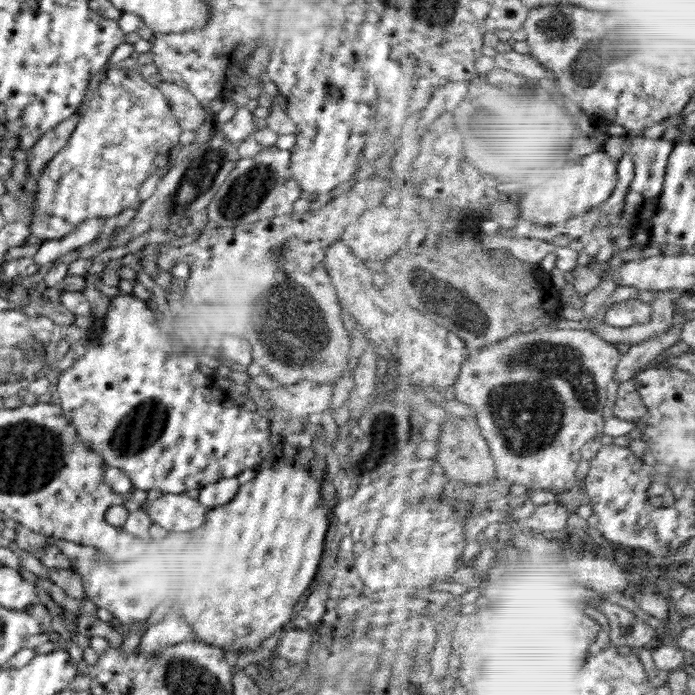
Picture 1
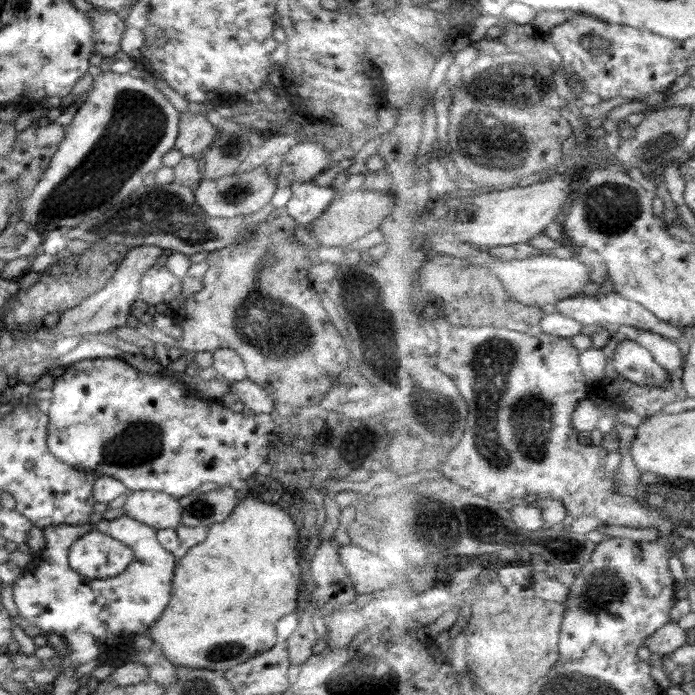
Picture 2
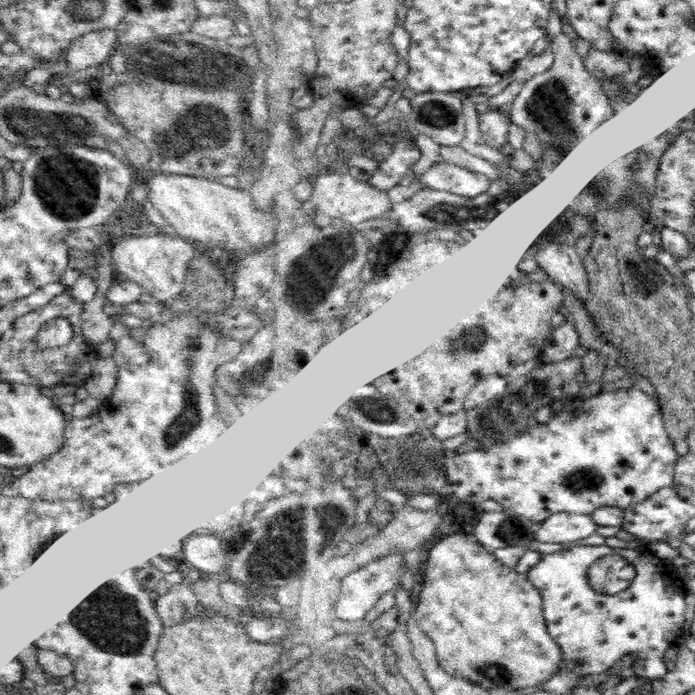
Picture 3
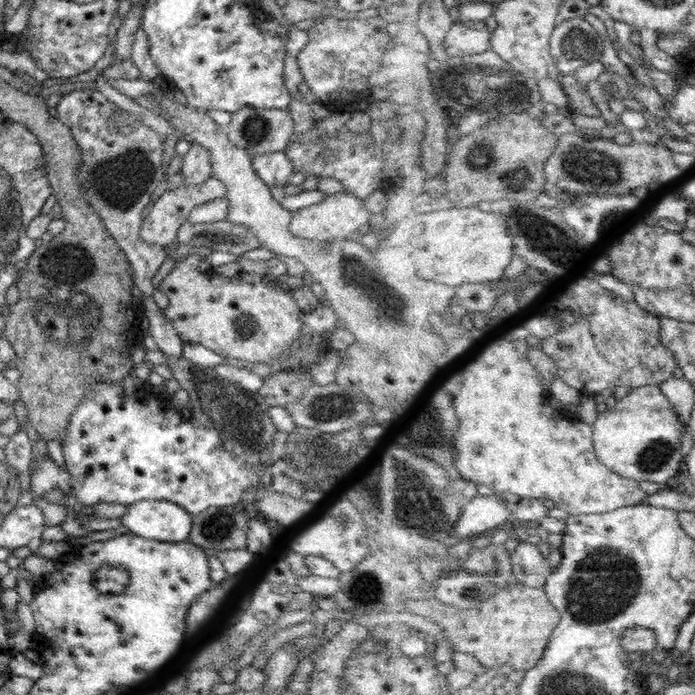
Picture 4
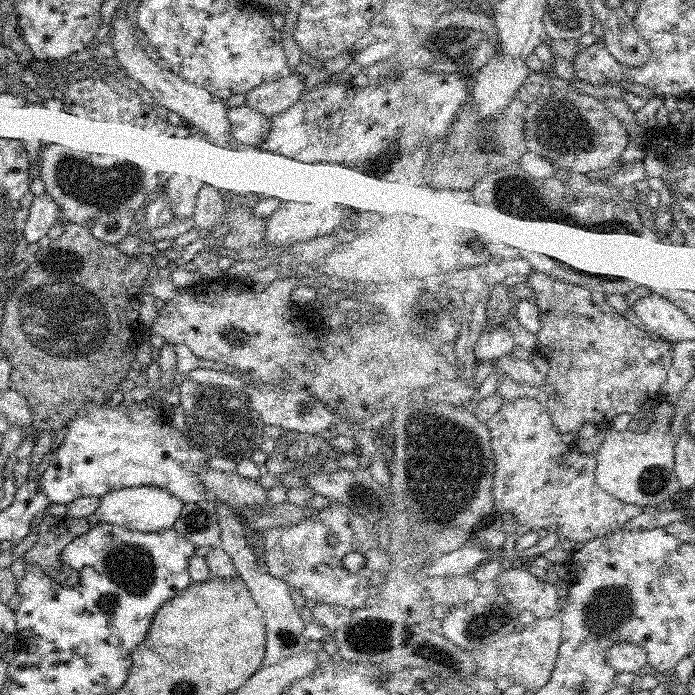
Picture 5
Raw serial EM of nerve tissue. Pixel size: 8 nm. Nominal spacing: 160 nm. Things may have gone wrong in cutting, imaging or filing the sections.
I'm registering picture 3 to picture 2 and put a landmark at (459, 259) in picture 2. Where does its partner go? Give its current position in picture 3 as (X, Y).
(223, 244)

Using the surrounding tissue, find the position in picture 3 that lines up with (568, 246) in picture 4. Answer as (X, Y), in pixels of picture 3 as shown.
(126, 209)

